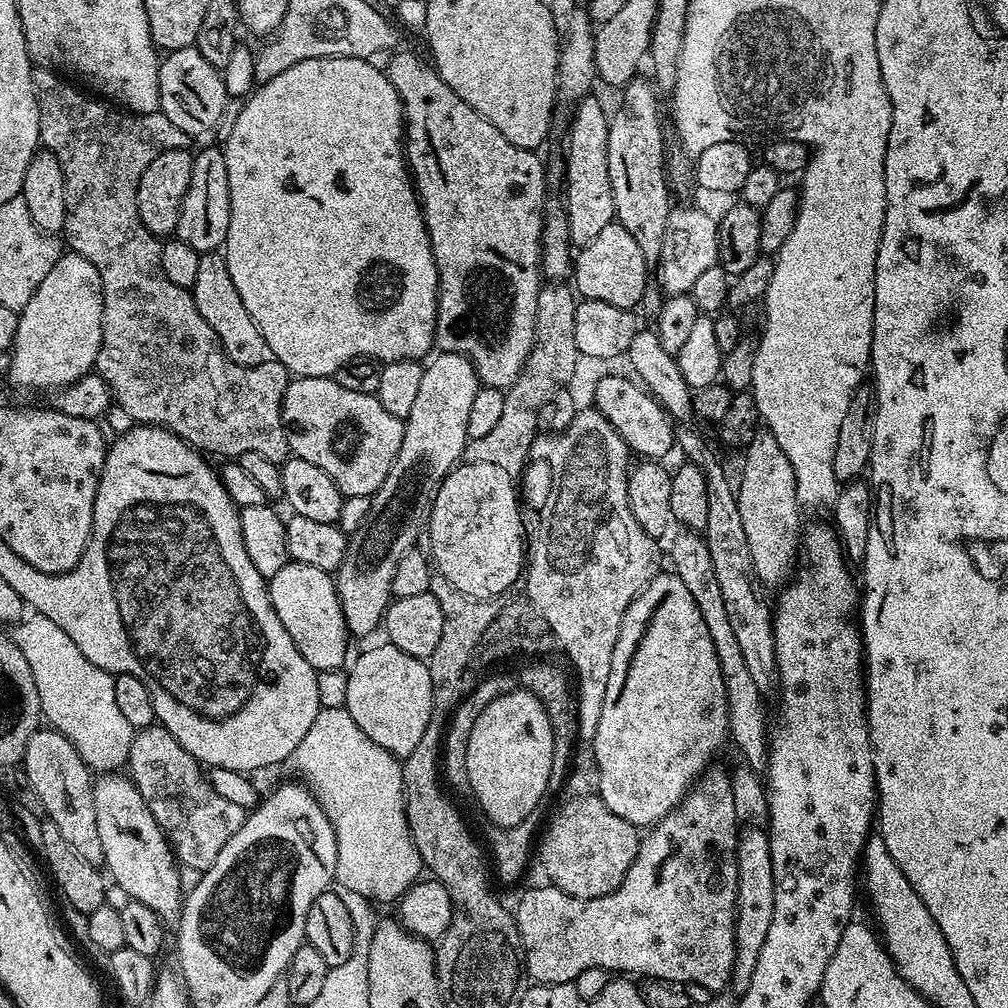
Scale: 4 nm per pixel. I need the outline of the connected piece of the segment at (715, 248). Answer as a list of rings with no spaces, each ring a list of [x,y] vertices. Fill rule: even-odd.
[[[676,208],[666,218],[666,234],[662,238],[660,263],[655,265],[654,280],[664,296],[683,296],[691,293],[694,281],[705,270],[718,263],[720,234],[717,221],[700,208]]]

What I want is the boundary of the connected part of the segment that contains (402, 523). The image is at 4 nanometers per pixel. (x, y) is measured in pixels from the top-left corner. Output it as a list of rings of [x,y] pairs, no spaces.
[[[440,352],[424,364],[420,389],[414,406],[404,421],[402,450],[398,450],[398,458],[394,458],[394,466],[390,466],[386,482],[382,482],[379,490],[371,496],[370,514],[366,514],[362,526],[358,526],[358,530],[348,536],[346,554],[334,573],[336,597],[340,600],[344,627],[353,637],[368,636],[375,628],[377,631],[381,627],[384,611],[393,599],[394,566],[398,566],[398,558],[402,558],[406,550],[417,547],[416,539],[419,536],[421,539],[425,531],[428,515],[432,513],[432,503],[436,500],[436,492],[441,482],[464,456],[464,445],[469,441],[466,418],[470,418],[470,406],[474,402],[474,394],[480,387],[482,385],[476,378],[471,360],[462,352]]]

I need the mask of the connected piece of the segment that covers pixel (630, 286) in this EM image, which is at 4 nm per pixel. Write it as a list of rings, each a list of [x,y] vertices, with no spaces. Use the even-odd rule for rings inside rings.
[[[618,222],[602,226],[592,241],[582,245],[575,253],[570,276],[576,279],[575,291],[583,299],[610,302],[610,306],[629,310],[643,301],[644,291],[650,286],[650,266],[646,258],[642,258],[642,249],[638,247],[638,242],[634,242],[630,230]]]

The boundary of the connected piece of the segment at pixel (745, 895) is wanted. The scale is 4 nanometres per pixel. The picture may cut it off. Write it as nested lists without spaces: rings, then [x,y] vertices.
[[[749,823],[739,829],[736,837],[736,865],[738,866],[738,894],[736,895],[736,925],[734,938],[734,966],[732,967],[731,991],[743,994],[750,986],[754,966],[762,954],[766,934],[770,931],[770,921],[774,919],[774,866],[770,858],[768,833],[757,823]]]

